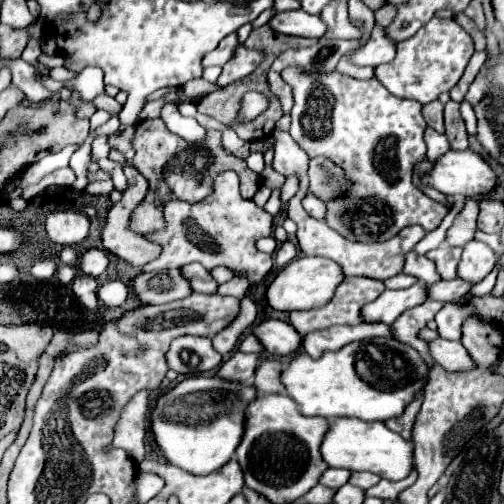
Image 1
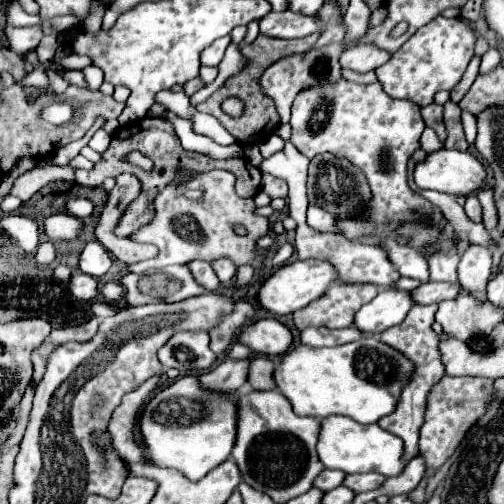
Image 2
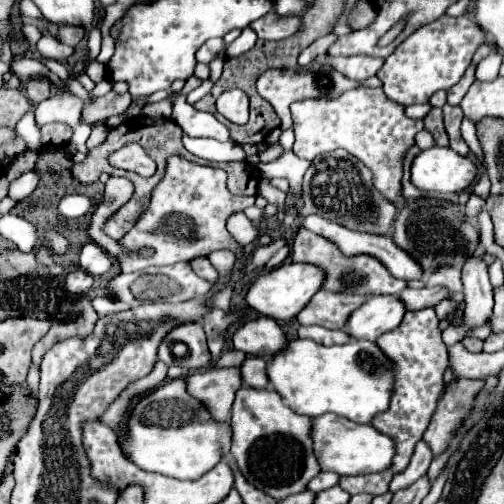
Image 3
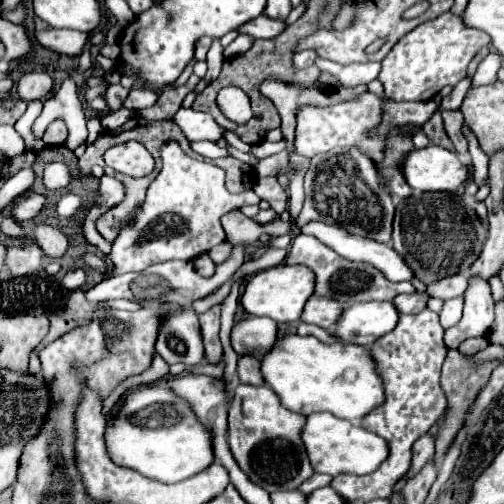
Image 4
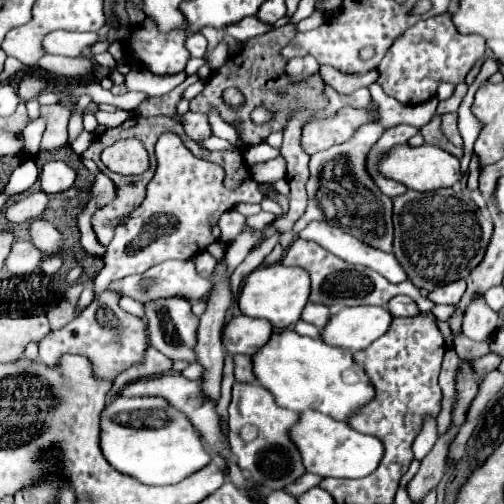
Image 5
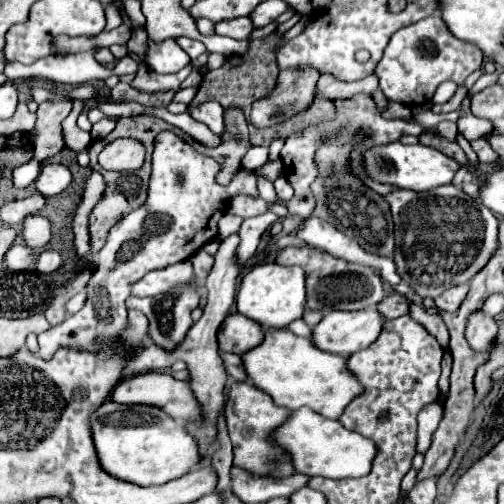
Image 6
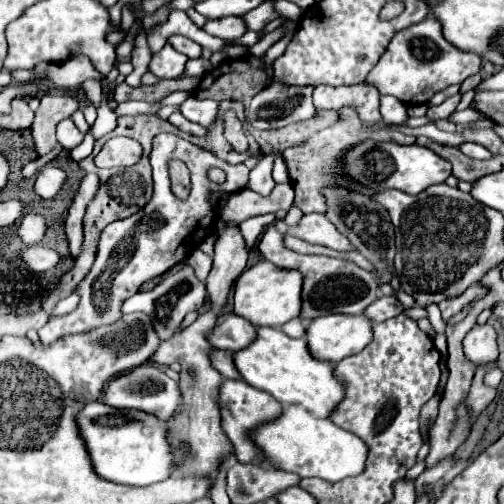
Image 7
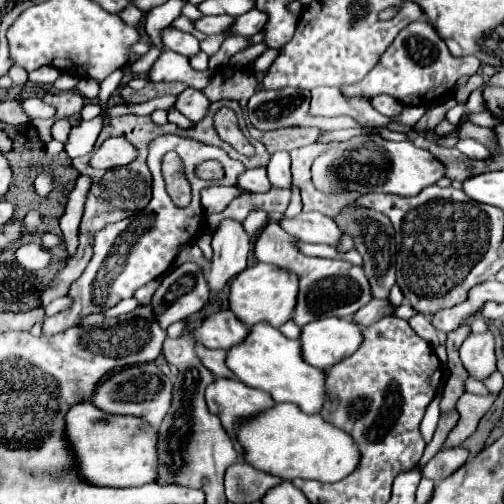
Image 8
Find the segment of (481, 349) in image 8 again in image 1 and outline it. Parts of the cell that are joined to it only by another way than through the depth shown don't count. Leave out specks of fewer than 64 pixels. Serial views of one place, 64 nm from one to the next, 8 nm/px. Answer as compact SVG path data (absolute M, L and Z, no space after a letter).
M470 240L462 252L462 260L458 264L458 276L462 280L468 280L470 284L480 284L486 278L486 274L492 272L494 264L496 254L486 244Z

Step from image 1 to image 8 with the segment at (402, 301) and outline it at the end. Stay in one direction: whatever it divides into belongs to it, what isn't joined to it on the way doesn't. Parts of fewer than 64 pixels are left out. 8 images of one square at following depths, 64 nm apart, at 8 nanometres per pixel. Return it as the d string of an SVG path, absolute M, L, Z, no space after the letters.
M324 318L302 328L300 346L306 364L328 370L352 356L362 342L362 328L352 318Z

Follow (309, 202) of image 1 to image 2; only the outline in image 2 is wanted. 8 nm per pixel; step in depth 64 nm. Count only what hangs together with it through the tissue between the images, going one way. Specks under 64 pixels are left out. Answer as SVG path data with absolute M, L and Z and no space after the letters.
M316 206L308 208L308 226L316 228L318 232L336 232L336 234L344 236L344 232L338 228L336 220L328 212L324 212L322 208L316 208Z

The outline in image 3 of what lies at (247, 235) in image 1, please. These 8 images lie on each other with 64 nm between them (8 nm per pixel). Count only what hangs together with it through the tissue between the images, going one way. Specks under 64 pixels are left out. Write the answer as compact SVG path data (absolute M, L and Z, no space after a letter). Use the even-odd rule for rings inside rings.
M168 156L164 178L160 186L152 190L148 208L142 212L140 220L128 230L120 240L122 254L116 256L120 272L136 272L140 266L152 264L174 264L190 262L198 256L208 256L214 250L228 248L240 256L242 246L238 246L226 230L226 218L234 212L252 206L256 196L236 196L226 188L226 172L212 166L202 166L186 160L184 156ZM144 248L152 248L152 256L142 256Z

